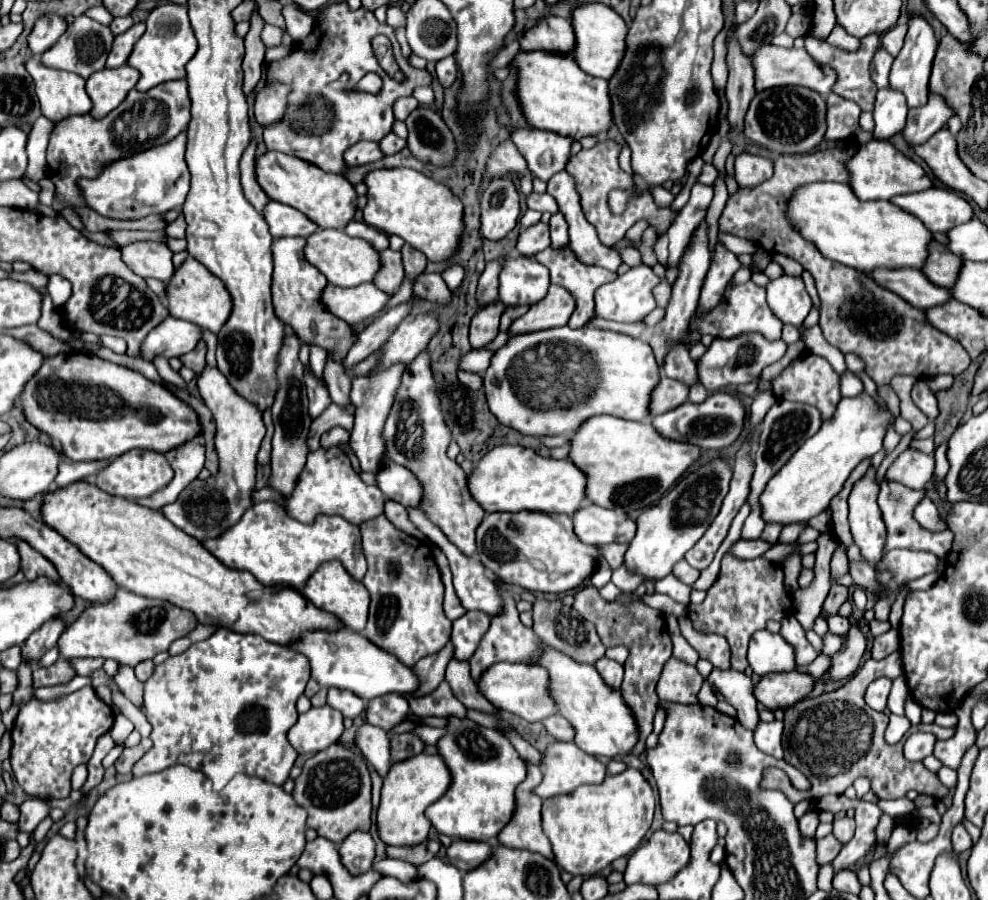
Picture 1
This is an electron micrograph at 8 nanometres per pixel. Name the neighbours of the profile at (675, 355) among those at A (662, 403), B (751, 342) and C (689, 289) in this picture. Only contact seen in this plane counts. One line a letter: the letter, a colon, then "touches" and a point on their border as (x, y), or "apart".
A: touches (676, 379)
B: touches (695, 371)
C: touches (667, 348)

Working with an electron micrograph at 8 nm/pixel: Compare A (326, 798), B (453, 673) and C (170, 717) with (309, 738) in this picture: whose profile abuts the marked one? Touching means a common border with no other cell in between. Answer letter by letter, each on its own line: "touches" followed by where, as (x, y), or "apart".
A: touches (325, 748)
B: apart
C: touches (288, 739)

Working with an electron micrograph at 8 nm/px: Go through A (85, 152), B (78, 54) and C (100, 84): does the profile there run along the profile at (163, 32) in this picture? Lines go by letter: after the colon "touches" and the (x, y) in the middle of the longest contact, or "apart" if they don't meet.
A: touches (158, 84)
B: apart
C: touches (136, 70)

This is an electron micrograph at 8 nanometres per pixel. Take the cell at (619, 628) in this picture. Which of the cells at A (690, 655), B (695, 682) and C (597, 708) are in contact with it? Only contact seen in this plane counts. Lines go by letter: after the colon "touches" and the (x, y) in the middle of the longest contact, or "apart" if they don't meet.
A: touches (669, 635)
B: touches (658, 678)
C: touches (633, 711)

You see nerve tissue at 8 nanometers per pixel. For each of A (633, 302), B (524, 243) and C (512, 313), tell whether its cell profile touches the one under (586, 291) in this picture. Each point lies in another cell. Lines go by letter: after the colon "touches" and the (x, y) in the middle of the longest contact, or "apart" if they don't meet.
A: touches (595, 292)
B: touches (542, 249)
C: apart

